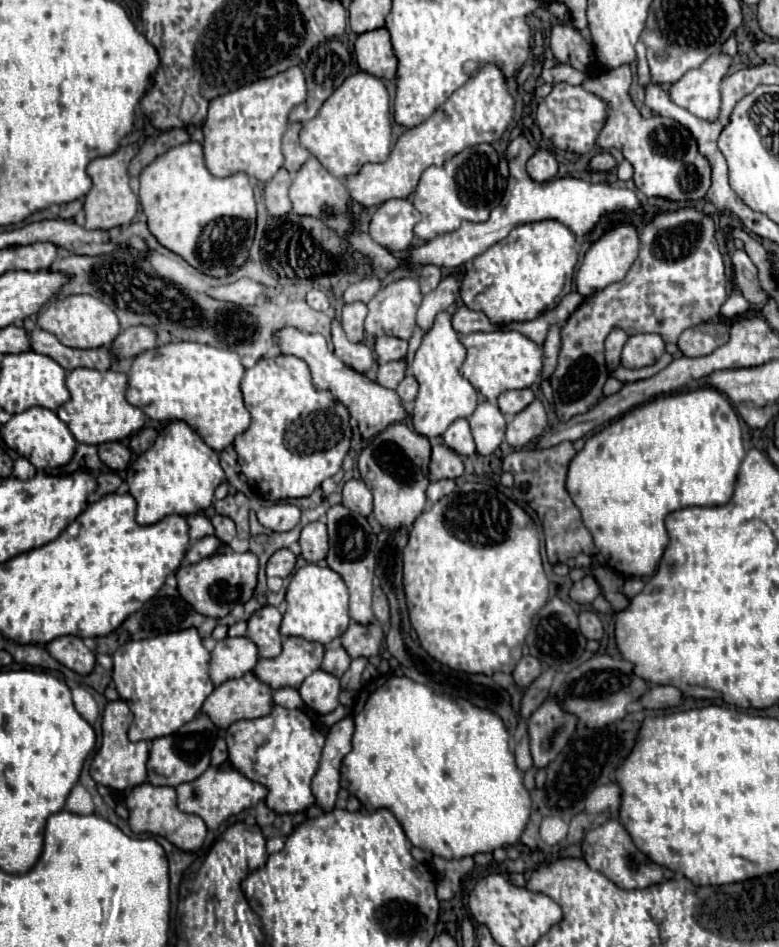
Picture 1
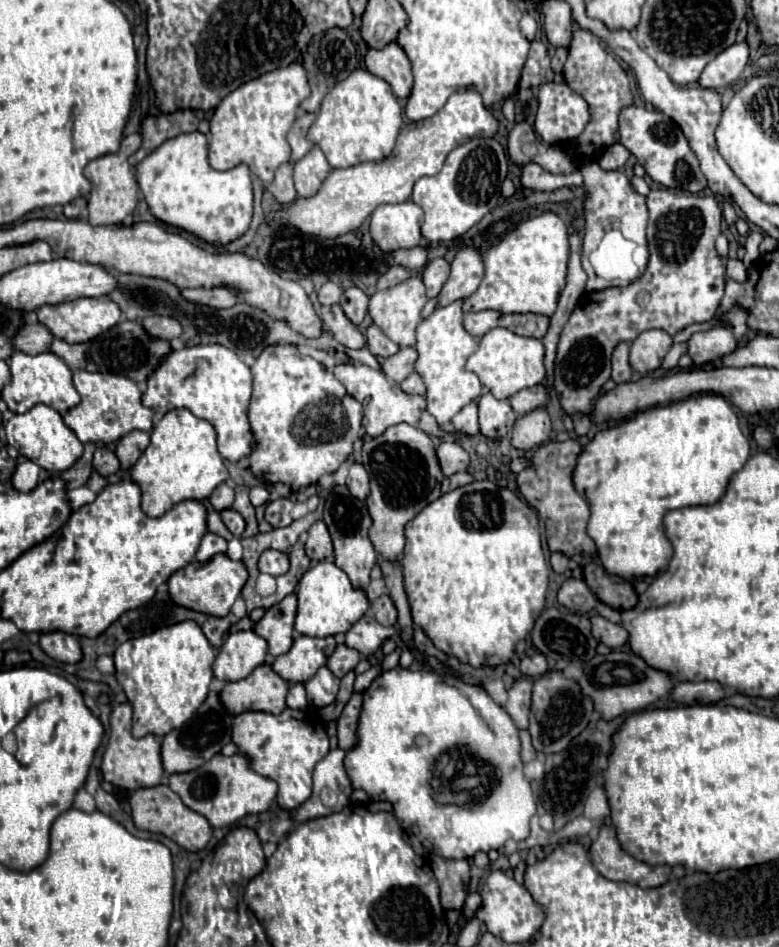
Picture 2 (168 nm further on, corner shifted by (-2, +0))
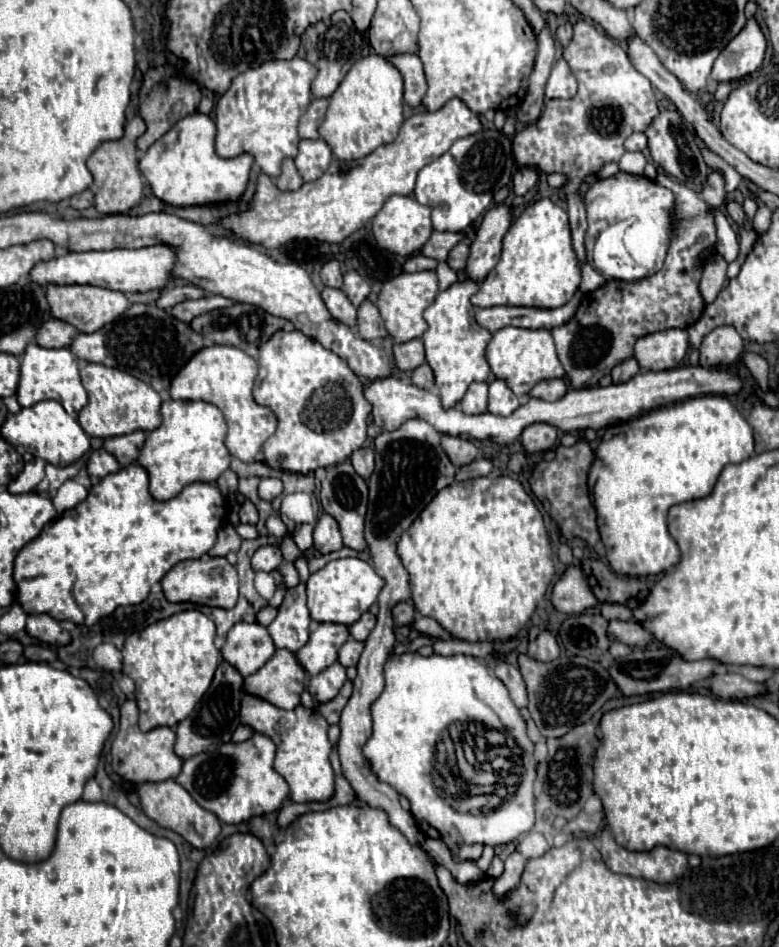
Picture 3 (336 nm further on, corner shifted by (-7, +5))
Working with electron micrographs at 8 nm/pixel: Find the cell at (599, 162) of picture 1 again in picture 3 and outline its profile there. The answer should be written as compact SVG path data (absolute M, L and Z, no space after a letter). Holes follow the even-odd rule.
M633 133L627 137L625 141L625 149L627 151L645 151L647 149L647 137L645 133Z

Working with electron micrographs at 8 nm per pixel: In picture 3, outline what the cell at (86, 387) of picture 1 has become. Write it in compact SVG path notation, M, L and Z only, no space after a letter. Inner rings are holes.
M83 363L81 381L89 393L89 403L79 411L79 425L87 435L107 439L133 431L153 431L161 425L161 397L141 379L101 363Z

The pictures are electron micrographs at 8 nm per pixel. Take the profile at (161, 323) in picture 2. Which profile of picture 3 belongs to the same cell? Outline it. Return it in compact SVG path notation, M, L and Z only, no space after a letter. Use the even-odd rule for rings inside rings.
M205 295L205 297L195 299L195 301L183 301L177 307L173 307L171 311L173 311L173 315L177 315L177 319L185 319L185 323L191 323L191 319L197 315L209 313L213 309L229 307L233 303L235 303L233 299L227 299L223 295Z

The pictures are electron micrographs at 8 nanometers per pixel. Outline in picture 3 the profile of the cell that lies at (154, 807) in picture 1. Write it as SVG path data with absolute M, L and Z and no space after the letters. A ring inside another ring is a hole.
M173 779L161 783L143 783L139 785L137 793L141 799L141 809L149 819L157 821L161 827L177 831L185 841L189 841L197 849L207 849L221 833L221 821L217 819L217 815L199 807L197 801Z

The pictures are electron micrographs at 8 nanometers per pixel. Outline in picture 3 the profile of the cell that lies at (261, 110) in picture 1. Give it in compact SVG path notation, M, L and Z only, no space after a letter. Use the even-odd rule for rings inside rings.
M301 57L289 61L271 59L237 75L215 105L217 155L229 159L251 153L265 175L277 177L281 173L281 161L297 155L297 123L311 103L311 83L315 75L317 67Z

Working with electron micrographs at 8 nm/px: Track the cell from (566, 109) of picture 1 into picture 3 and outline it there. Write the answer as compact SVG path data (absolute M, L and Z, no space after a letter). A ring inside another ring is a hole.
M561 57L553 65L553 71L545 87L545 97L547 99L571 99L575 93L577 93L577 79L573 77L567 61Z

